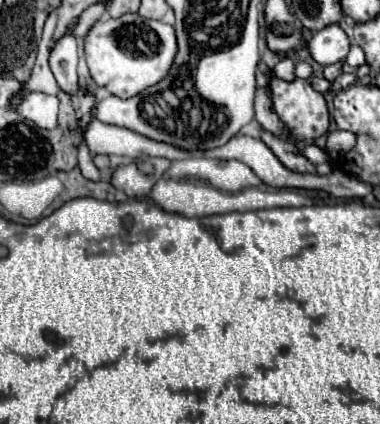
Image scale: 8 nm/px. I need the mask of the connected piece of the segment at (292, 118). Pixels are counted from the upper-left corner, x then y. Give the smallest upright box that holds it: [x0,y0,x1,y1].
[268,77,330,143]

